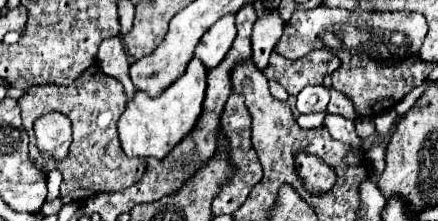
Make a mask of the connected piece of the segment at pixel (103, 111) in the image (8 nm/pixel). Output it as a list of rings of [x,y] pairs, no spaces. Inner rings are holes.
[[[95,64],[85,70],[71,86],[35,85],[29,86],[29,94],[19,100],[23,110],[23,126],[30,138],[29,157],[34,166],[43,172],[57,168],[63,174],[61,182],[61,196],[71,196],[73,200],[87,200],[99,192],[117,192],[133,186],[145,172],[143,158],[129,158],[121,150],[117,138],[117,120],[125,110],[127,96],[115,78],[109,78],[101,72]],[[47,112],[61,112],[73,124],[73,142],[69,146],[69,154],[63,160],[40,154],[36,146],[33,122],[47,114]]]

